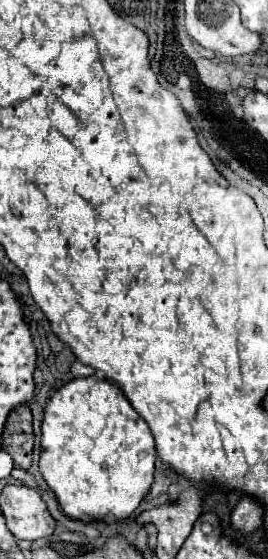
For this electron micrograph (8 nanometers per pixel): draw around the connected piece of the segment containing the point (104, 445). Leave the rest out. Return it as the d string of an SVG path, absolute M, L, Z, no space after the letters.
M97 376L75 378L61 386L45 406L39 470L67 516L81 522L119 522L127 518L151 490L155 472L153 434L117 384Z

